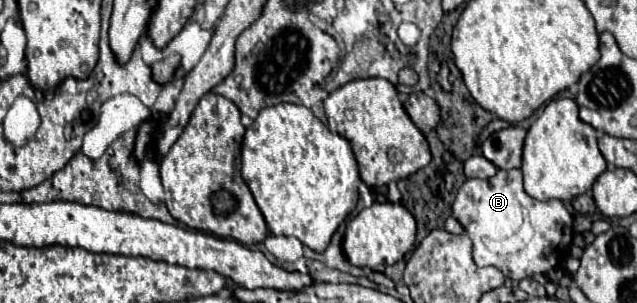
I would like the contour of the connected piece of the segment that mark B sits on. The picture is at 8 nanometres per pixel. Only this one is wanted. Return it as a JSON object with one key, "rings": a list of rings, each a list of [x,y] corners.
{"rings":[[[499,169],[493,179],[467,179],[453,203],[453,217],[465,227],[473,241],[473,259],[477,267],[497,267],[505,277],[521,281],[533,273],[547,273],[557,267],[573,243],[573,219],[557,199],[537,201],[523,189],[523,173],[519,169]]]}

